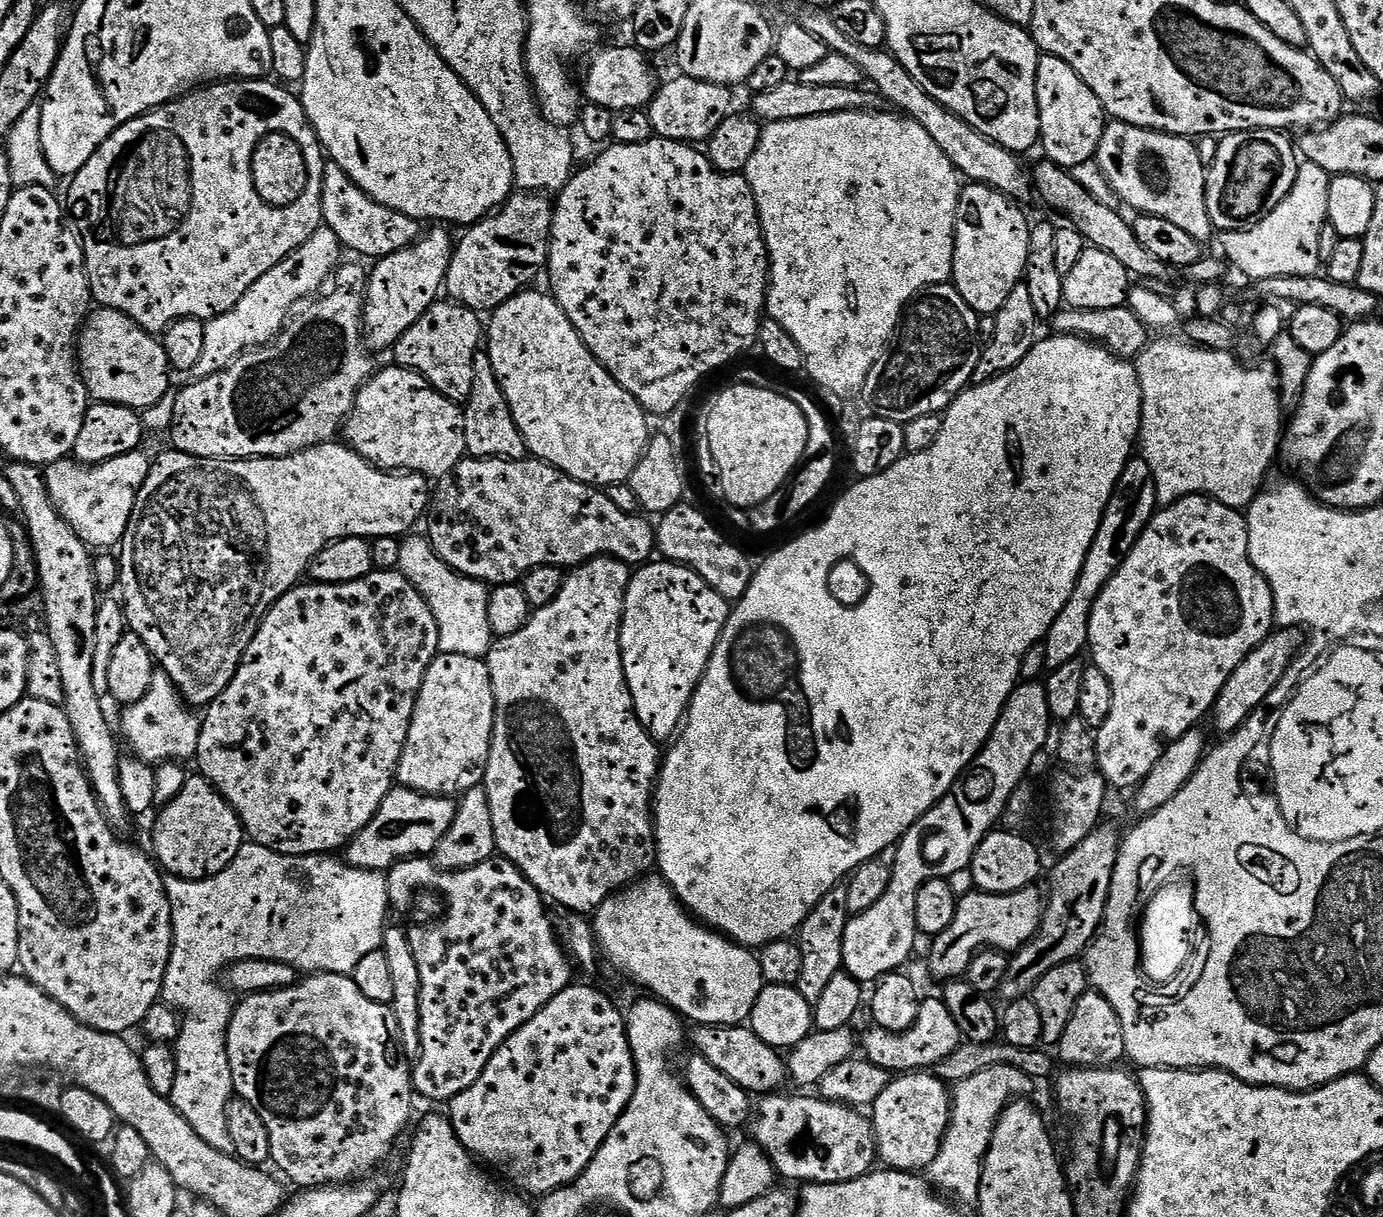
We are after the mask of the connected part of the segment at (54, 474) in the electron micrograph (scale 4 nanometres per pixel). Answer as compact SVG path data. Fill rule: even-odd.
M137 450L101 464L87 465L72 458L61 458L51 461L47 467L43 473L48 497L66 523L93 549L115 549L126 534L126 526L136 505L136 496L148 477L149 457Z

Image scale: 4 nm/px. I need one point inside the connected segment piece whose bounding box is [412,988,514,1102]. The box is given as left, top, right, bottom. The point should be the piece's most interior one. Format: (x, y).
(454, 1052)

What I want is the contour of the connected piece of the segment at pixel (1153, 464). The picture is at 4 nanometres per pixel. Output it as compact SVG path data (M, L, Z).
M1153 339L1140 351L1139 356L1134 361L1138 374L1138 386L1142 390L1142 418L1140 419L1138 452L1146 462L1146 466L1150 466L1150 474L1154 474L1157 505L1174 504L1184 496L1210 496L1231 508L1247 509L1255 496L1259 496L1265 487L1266 481L1264 479L1267 478L1268 471L1272 468L1272 459L1278 456L1282 448L1282 437L1286 431L1286 412L1280 403L1280 379L1276 377L1275 367L1243 368L1232 357L1231 351L1212 351L1209 348L1199 348L1196 344L1185 342L1183 339L1180 340Z

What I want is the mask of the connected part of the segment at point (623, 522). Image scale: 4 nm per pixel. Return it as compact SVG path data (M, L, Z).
M465 458L450 474L439 477L426 520L426 535L438 558L445 560L453 572L499 586L523 581L525 574L538 566L571 570L599 556L611 556L629 566L643 566L653 559L658 548L653 521L643 518L648 519L624 513L610 502L604 490L578 482L543 460Z

